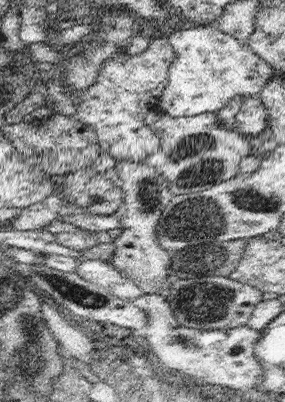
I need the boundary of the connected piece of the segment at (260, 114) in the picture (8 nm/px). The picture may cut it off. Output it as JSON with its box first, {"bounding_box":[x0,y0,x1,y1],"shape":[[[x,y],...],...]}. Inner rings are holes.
{"bounding_box":[236,95,268,142],"shape":[[[258,95],[247,96],[236,116],[236,126],[252,140],[259,142],[267,137],[268,111]]]}

